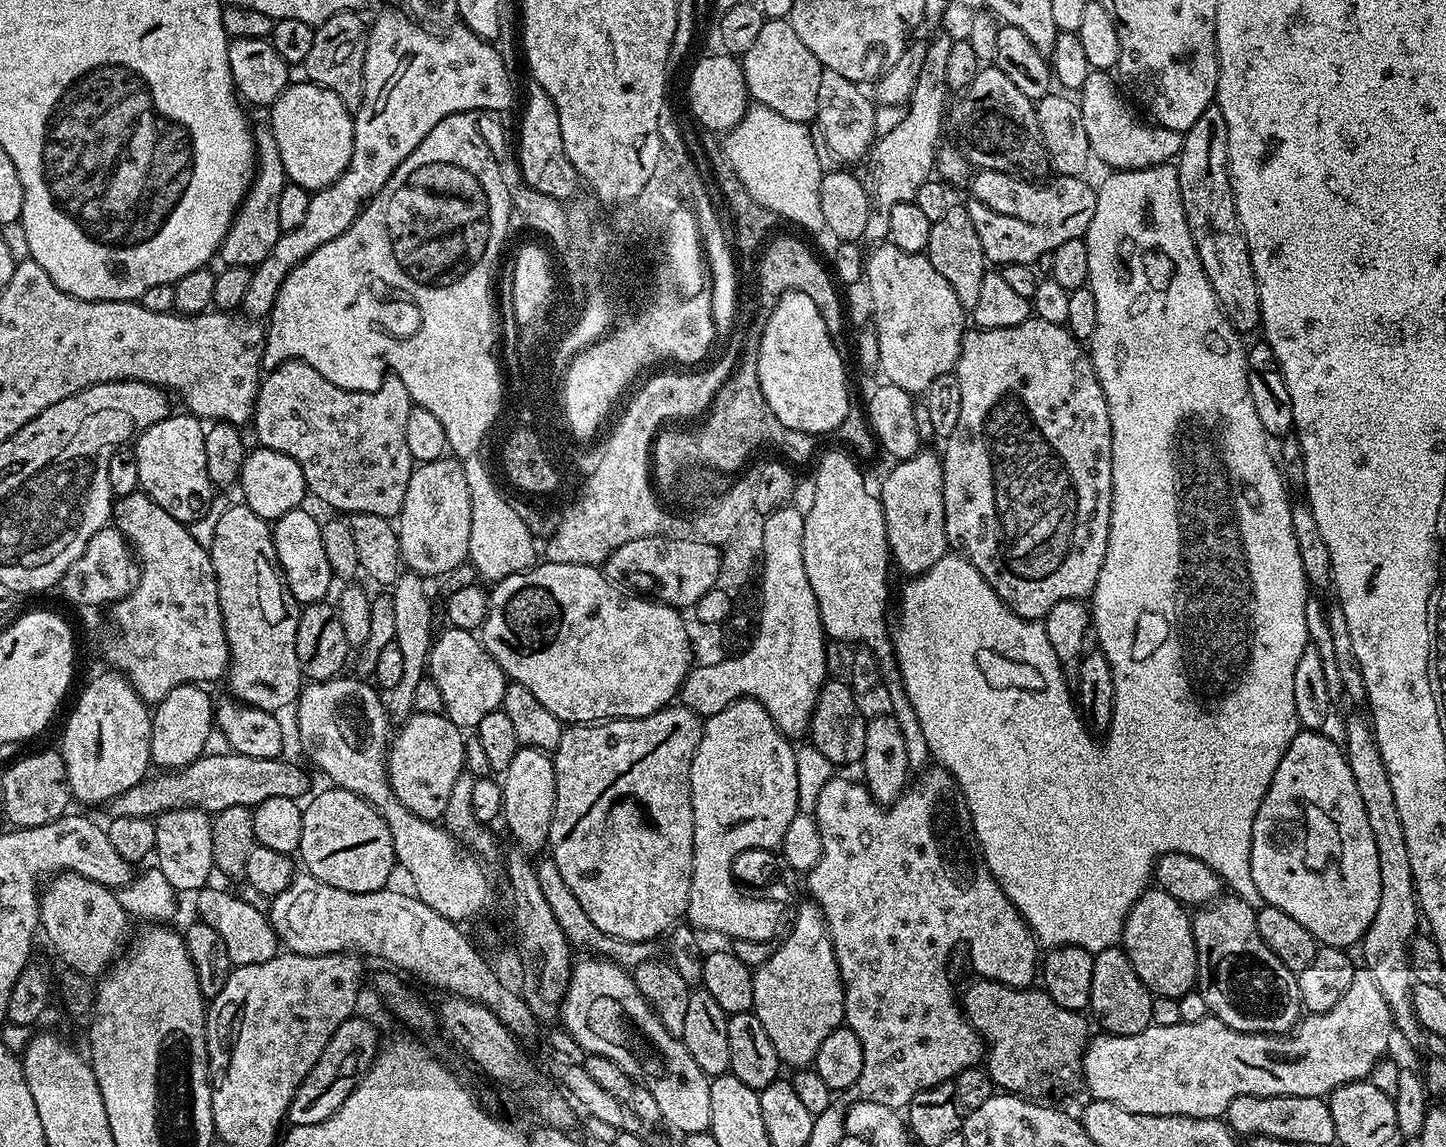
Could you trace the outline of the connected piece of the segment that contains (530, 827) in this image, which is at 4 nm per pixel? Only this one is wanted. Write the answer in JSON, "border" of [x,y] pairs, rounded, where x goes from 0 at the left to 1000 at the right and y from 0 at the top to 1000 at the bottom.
{"border":[[[360,651],[355,657],[355,664],[347,675],[347,686],[349,689],[348,718],[351,718],[351,725],[358,732],[359,738],[366,745],[377,742],[380,727],[382,716],[382,704],[385,698],[385,676],[382,667],[382,659],[371,652]]]}

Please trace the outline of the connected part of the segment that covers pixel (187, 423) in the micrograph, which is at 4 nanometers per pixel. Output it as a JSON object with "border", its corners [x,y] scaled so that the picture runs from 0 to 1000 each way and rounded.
{"border":[[[117,361],[112,368],[107,368],[93,384],[93,393],[95,403],[97,425],[118,452],[132,458],[142,445],[145,445],[148,435],[148,423],[142,411],[142,371],[132,361],[122,363]]]}

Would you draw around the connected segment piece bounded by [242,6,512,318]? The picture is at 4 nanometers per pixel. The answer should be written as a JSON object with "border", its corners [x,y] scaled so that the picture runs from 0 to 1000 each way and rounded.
{"border":[[[272,5],[260,14],[260,18],[257,18],[253,37],[253,58],[252,58],[252,85],[250,92],[246,98],[243,109],[245,110],[245,131],[242,134],[242,141],[239,148],[228,162],[216,167],[214,180],[212,190],[206,201],[201,201],[194,204],[189,218],[183,227],[178,230],[173,242],[173,253],[170,253],[170,260],[167,266],[167,272],[172,277],[183,277],[188,271],[189,260],[195,249],[195,246],[210,228],[220,214],[234,207],[242,198],[249,187],[252,178],[257,172],[261,171],[270,159],[272,148],[278,145],[278,141],[288,130],[311,99],[317,98],[339,98],[348,99],[354,91],[354,70],[351,67],[351,59],[349,50],[346,48],[344,43],[324,24],[313,23],[307,32],[301,31],[301,27],[286,19],[286,15],[276,6]]]}

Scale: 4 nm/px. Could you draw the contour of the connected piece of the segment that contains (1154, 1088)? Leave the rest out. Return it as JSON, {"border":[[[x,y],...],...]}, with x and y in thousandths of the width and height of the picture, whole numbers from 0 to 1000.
{"border":[[[938,843],[936,849],[936,856],[934,856],[934,863],[925,870],[925,875],[918,882],[908,882],[902,885],[899,892],[890,901],[878,901],[873,903],[869,900],[857,900],[851,898],[851,895],[846,893],[844,889],[836,884],[831,891],[825,893],[815,892],[812,895],[801,895],[796,892],[793,898],[781,903],[770,903],[768,901],[756,902],[750,915],[748,925],[748,942],[752,948],[752,956],[756,959],[762,961],[770,961],[770,964],[776,964],[776,968],[781,968],[784,971],[798,971],[799,973],[822,973],[823,975],[834,975],[840,976],[846,974],[849,970],[851,961],[857,956],[912,956],[918,956],[924,949],[931,947],[937,942],[946,942],[952,928],[961,920],[960,913],[964,904],[964,894],[961,877],[959,877],[959,870],[956,870],[956,863],[953,863],[953,856],[950,856],[950,849],[945,843]]]}

